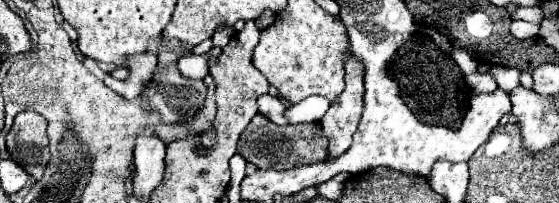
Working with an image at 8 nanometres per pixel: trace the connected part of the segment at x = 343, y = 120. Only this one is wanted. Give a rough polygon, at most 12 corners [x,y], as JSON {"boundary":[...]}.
{"boundary":[[350,55],[346,89],[320,119],[330,157],[346,151],[362,115],[364,65]]}

